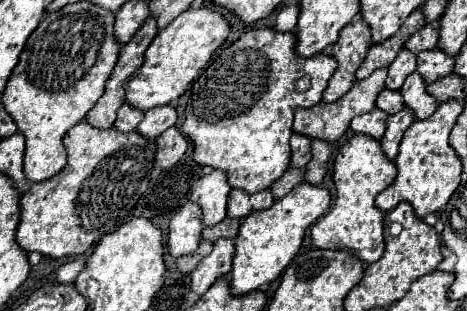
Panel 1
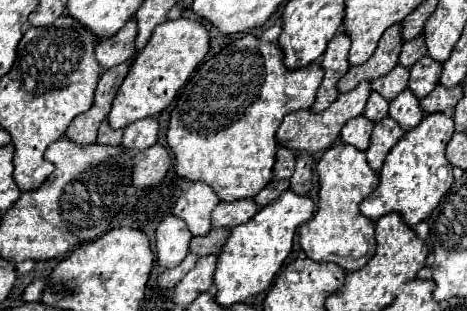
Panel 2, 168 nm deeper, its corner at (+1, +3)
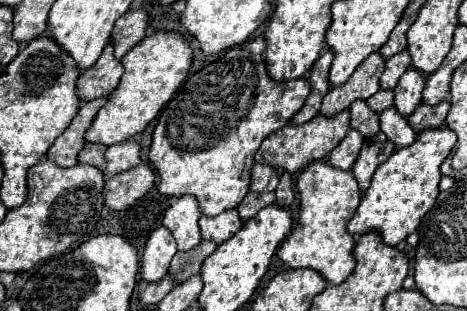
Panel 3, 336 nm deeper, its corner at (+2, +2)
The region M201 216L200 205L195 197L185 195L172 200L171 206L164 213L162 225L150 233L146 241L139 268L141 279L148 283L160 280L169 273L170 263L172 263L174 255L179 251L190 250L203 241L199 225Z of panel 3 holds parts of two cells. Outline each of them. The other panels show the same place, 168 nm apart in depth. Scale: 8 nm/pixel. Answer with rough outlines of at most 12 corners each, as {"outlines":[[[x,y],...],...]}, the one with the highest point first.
{"outlines":[[[174,198],[162,219],[179,251],[203,241],[198,200]],[[164,225],[150,233],[139,276],[148,283],[167,275],[179,252]]]}

